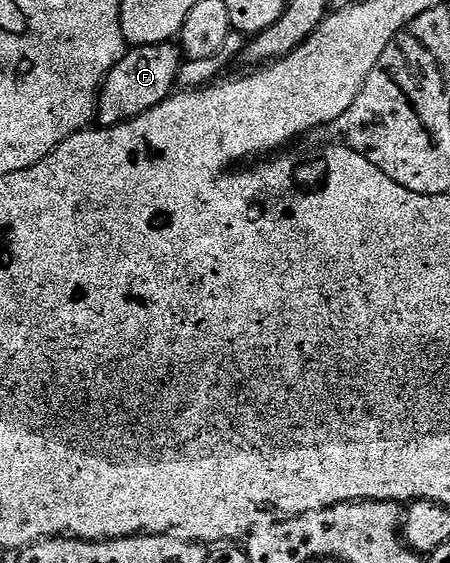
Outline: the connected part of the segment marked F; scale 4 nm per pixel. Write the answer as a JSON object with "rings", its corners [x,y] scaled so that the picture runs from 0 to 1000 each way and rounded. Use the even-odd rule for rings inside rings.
{"rings":[[[382,76],[287,85],[271,107],[240,128],[218,160],[220,220],[231,226],[267,222],[358,187],[393,149],[402,110],[402,89]]]}

